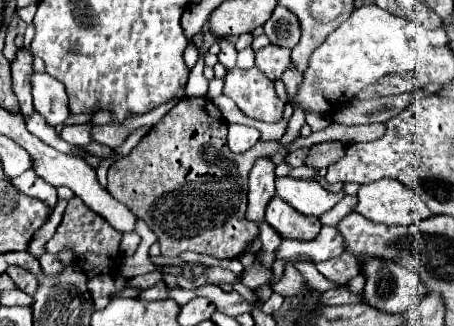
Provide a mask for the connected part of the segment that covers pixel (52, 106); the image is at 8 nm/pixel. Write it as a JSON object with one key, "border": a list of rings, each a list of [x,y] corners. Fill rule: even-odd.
{"border":[[[34,73],[30,75],[32,95],[34,95],[34,109],[50,123],[52,127],[62,125],[70,115],[66,91],[60,81],[50,77],[48,73]]]}

